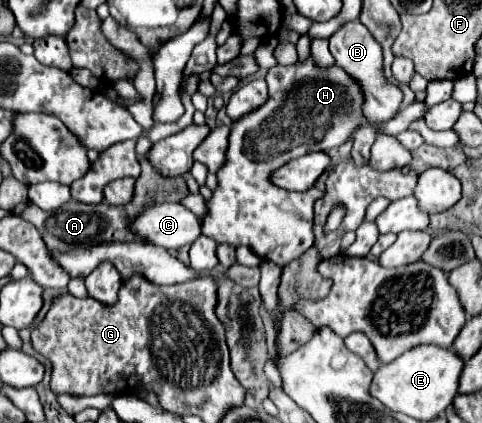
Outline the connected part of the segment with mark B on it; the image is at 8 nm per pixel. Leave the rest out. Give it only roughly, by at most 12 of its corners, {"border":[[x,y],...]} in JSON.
{"border":[[359,20],[329,38],[337,66],[359,82],[367,124],[389,122],[403,92],[383,74],[379,42]]}

